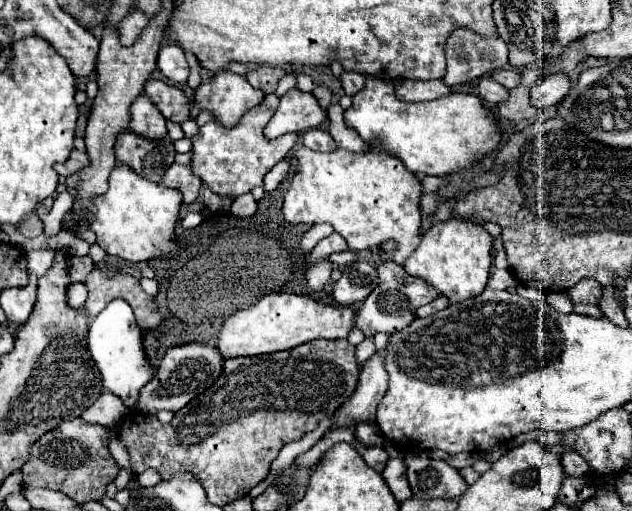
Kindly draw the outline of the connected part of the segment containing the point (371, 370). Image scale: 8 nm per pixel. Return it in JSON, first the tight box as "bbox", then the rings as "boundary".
{"bbox":[330,349,388,429],"boundary":[[[384,349],[376,351],[366,363],[364,371],[360,373],[358,387],[354,395],[338,409],[338,419],[330,429],[348,425],[348,423],[362,423],[376,417],[376,405],[384,397],[388,387],[388,373],[384,367]]]}

